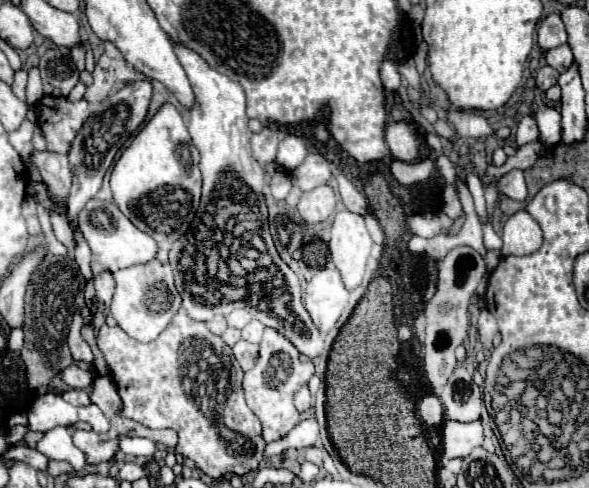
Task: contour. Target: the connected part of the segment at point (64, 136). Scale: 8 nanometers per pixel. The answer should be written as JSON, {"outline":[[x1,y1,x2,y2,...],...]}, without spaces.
{"outline":[[43,97,37,103,39,127,47,139,47,149,67,153,77,129,89,117,89,103,85,99,71,103,65,97]]}

